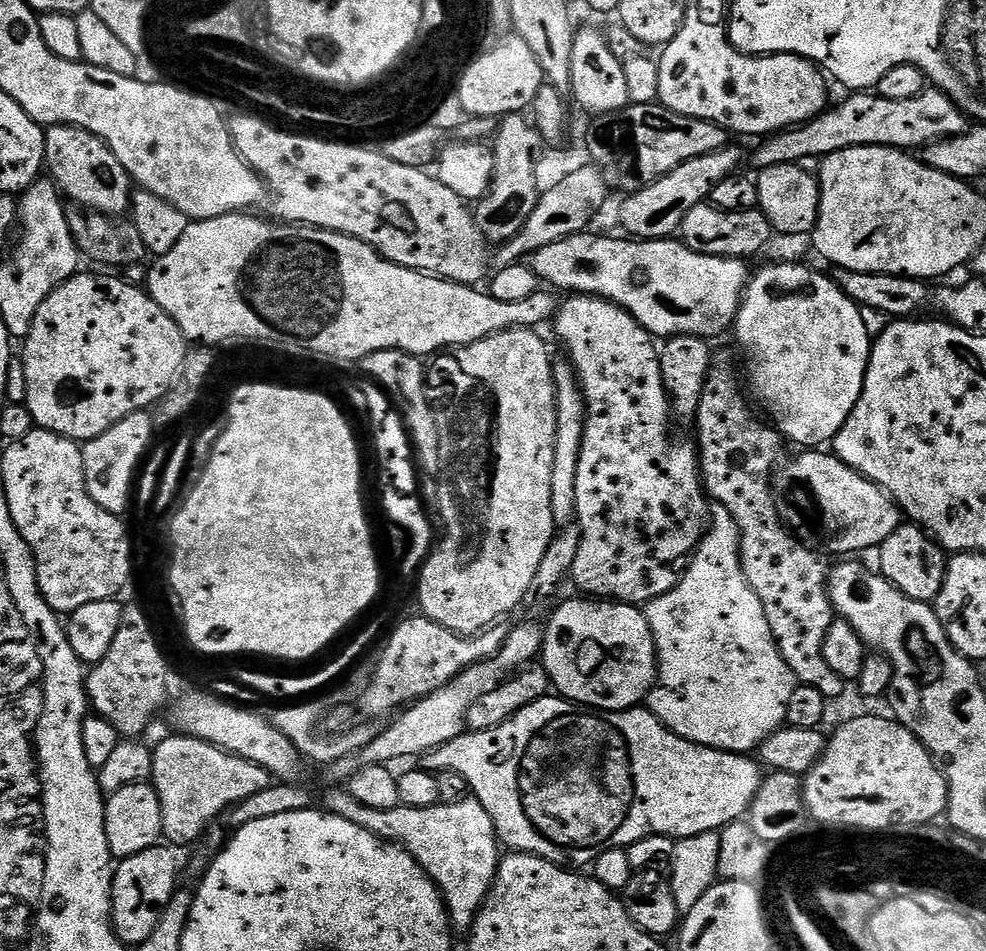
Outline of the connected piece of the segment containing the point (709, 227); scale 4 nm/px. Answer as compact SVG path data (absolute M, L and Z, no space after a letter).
M705 202L694 206L694 210L690 210L686 218L682 218L678 239L680 243L698 254L744 260L749 258L748 256L758 255L774 239L774 233L770 222L759 207L727 212L716 208L711 202Z

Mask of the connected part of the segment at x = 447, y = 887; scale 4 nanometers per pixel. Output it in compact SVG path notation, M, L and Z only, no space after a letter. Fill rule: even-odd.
M346 790L328 791L332 792L325 794L323 804L327 811L333 816L346 818L346 822L354 822L354 826L362 826L362 830L370 830L370 834L374 834L380 840L403 846L440 889L453 929L471 929L472 923L476 921L478 910L484 905L488 891L492 888L492 882L496 877L496 867L500 865L502 859L502 848L496 839L496 827L490 814L486 814L482 802L478 802L475 798L465 798L453 804L438 803L425 808L401 806L394 810L374 810L371 806L362 806L362 802L358 802Z

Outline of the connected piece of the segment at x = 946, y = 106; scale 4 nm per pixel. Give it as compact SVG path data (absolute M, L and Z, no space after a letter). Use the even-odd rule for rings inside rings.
M931 86L925 87L918 98L901 98L899 102L890 102L890 98L882 98L868 90L856 90L845 96L848 97L841 104L833 103L813 120L777 132L757 143L760 145L752 156L756 170L796 164L803 157L826 157L838 150L858 146L922 150L939 140L961 136L970 127L969 117L958 105L945 92Z

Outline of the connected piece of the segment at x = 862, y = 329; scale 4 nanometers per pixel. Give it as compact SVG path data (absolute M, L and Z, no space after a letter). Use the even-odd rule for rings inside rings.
M768 264L760 273L753 275L749 279L748 287L744 289L744 299L740 301L740 309L736 315L734 333L736 340L740 343L740 348L744 351L744 356L748 359L748 384L752 387L754 395L760 399L760 404L772 415L771 423L777 432L789 445L801 444L799 447L804 450L812 450L817 446L824 446L827 442L835 441L838 430L850 418L858 398L862 394L862 386L866 378L868 369L868 358L872 354L873 337L868 337L868 324L864 321L865 313L859 304L855 304L852 299L843 292L831 275L815 272L812 268L807 268L804 264Z

